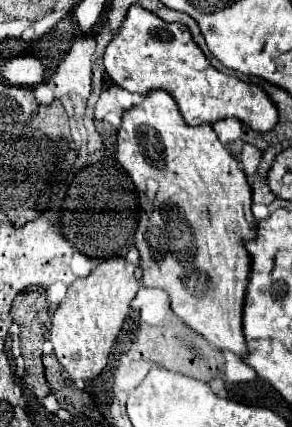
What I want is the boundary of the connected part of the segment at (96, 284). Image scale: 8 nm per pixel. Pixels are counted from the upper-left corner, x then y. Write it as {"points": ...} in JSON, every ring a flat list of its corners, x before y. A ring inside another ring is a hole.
{"points":[[108,258,100,262,90,276,78,278,68,288,66,300,52,314,50,342,54,344,58,362,66,368,70,378,95,378,104,370,138,288,136,266,128,264,126,258]]}

